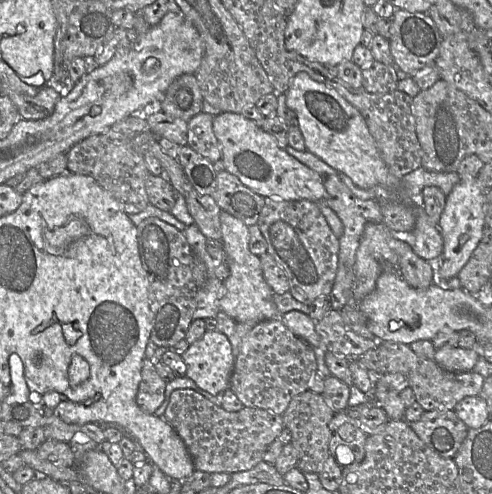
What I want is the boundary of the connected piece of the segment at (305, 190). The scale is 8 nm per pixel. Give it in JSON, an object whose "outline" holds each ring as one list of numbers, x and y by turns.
{"outline":[[221,112,214,116,212,128,220,145,225,170,255,193,286,201,309,200,318,203,327,198,319,174,280,148,276,139,252,120,240,113]]}

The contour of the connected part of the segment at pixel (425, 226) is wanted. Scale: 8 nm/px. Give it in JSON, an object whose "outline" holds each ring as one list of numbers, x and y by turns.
{"outline":[[416,207,416,223,411,232,393,232,393,237,407,242,424,260,438,258,443,252,443,238,423,209]]}

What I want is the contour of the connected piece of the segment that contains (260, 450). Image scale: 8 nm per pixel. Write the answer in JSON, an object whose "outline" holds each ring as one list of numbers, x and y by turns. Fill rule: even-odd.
{"outline":[[188,388,172,392,163,418,183,440,195,469,210,474,234,474,252,469,263,461,267,447,278,438,285,427,282,415,245,406,237,412,228,412]]}

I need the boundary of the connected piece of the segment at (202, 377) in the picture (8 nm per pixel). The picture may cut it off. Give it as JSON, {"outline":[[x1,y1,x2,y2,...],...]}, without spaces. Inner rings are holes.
{"outline":[[207,330,199,340,189,345,182,358,187,366,186,377,193,380,199,388,212,395,223,393,229,388,235,357,232,353,232,345,225,334]]}

